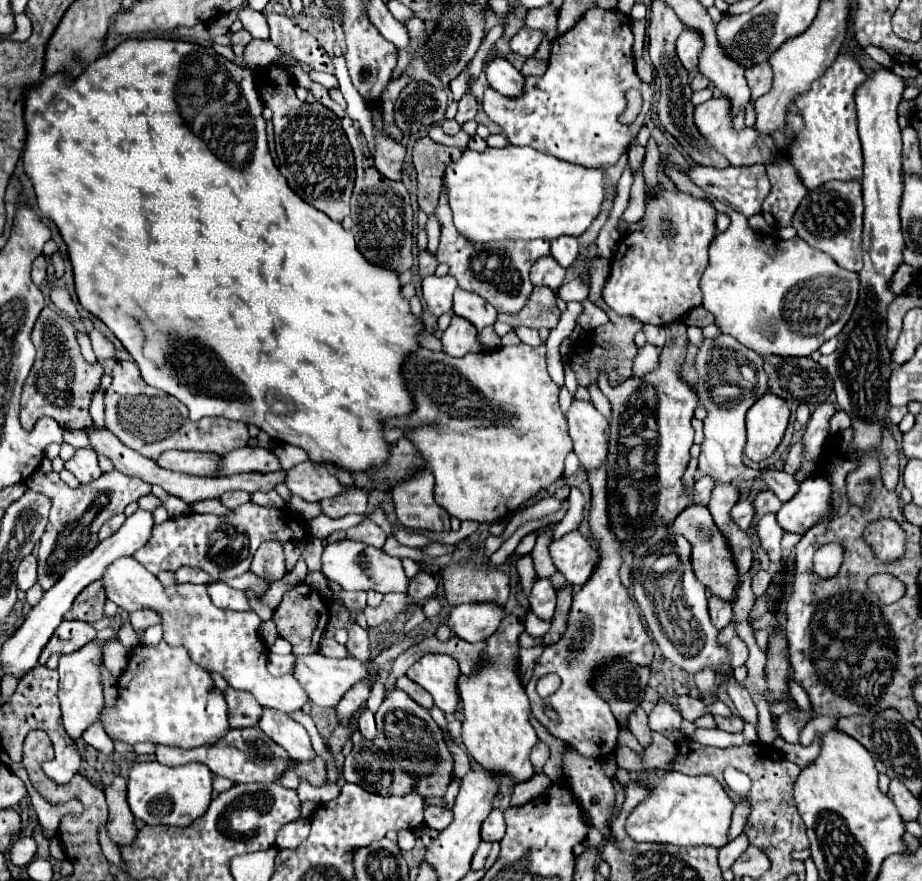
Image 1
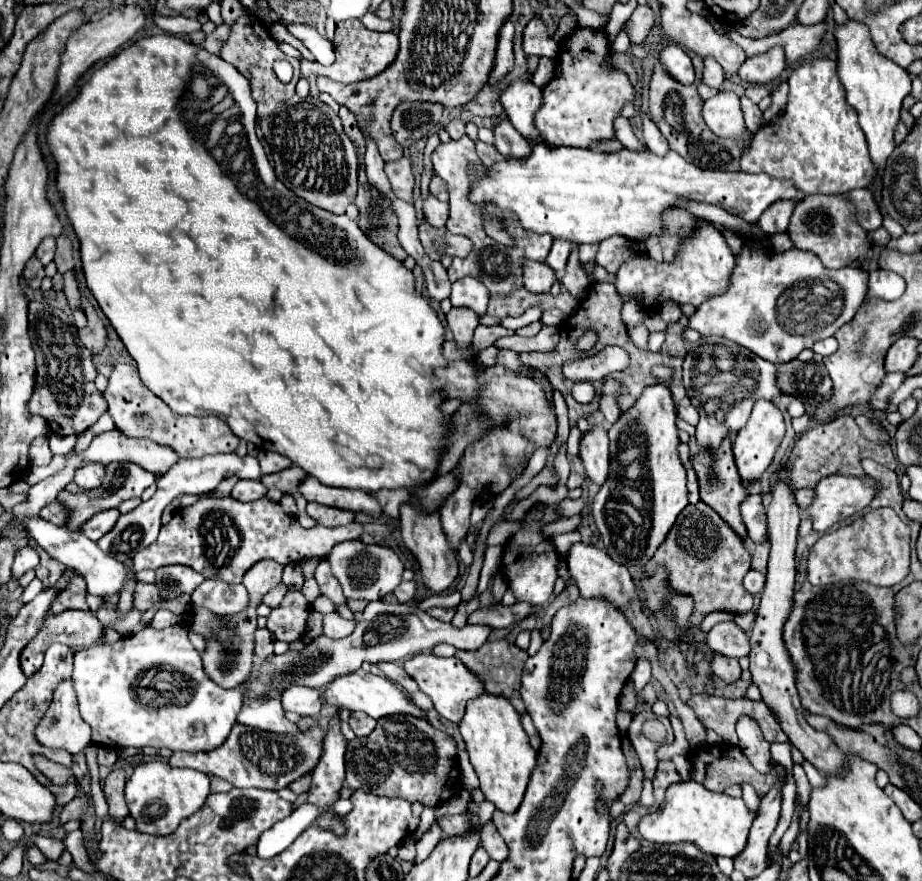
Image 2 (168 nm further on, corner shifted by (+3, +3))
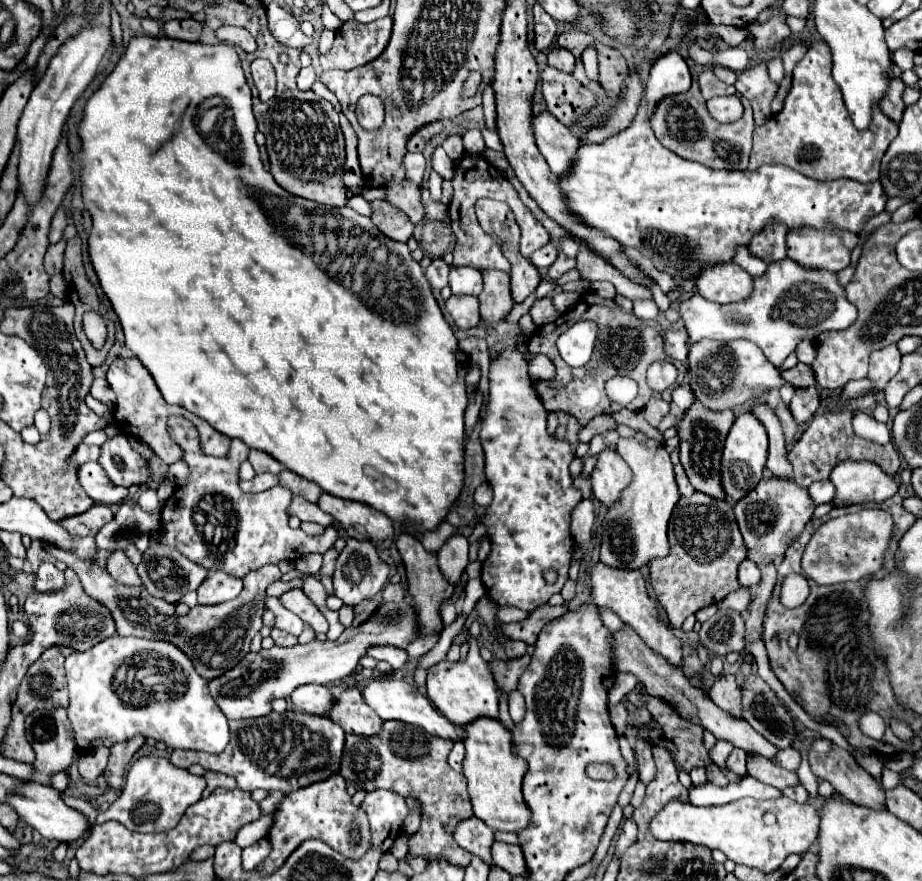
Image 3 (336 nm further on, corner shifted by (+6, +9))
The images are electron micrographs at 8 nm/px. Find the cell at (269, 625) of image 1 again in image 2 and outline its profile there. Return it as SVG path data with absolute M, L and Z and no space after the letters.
M257 629L255 631L255 655L259 659L273 655L273 635L269 633L269 629Z

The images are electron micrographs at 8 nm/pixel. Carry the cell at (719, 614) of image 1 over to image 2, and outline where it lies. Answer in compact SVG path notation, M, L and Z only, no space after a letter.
M723 621L707 633L707 647L713 653L739 659L749 655L749 635L733 621Z

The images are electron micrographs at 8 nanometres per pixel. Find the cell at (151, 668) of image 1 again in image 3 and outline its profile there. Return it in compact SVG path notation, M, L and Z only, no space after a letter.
M112 635L84 653L66 657L66 679L70 691L68 719L74 729L78 749L112 747L134 735L152 737L172 749L196 749L206 753L222 753L228 745L228 719L220 713L214 697L208 693L208 679L200 677L190 657L170 641L152 641L144 637Z

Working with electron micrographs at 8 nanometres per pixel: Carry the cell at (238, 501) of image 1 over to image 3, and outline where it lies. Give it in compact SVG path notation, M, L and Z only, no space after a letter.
M262 473L262 475L256 475L252 481L240 481L240 489L244 493L260 493L260 491L266 491L266 489L272 489L278 485L278 477L272 475L272 473Z

